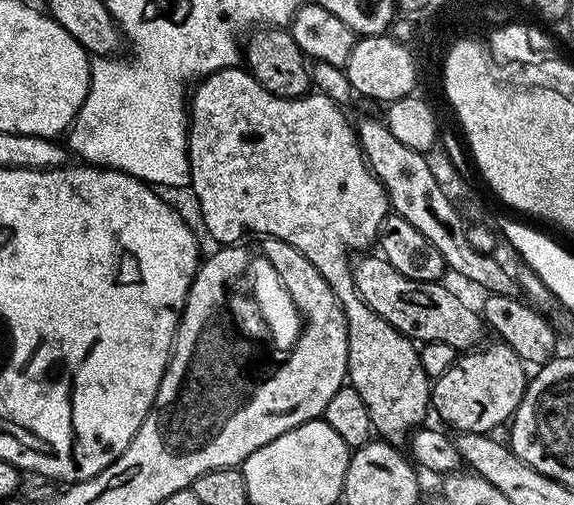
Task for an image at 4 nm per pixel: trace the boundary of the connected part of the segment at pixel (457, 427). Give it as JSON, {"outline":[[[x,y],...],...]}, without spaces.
{"outline":[[[492,342],[489,348],[481,347],[479,350],[469,351],[461,355],[446,374],[435,377],[430,388],[430,408],[433,413],[440,415],[440,420],[453,433],[482,432],[485,434],[495,433],[501,426],[507,425],[516,413],[516,408],[522,402],[524,390],[528,386],[529,377],[524,376],[526,365],[523,360],[510,350],[510,346],[499,342]]]}

